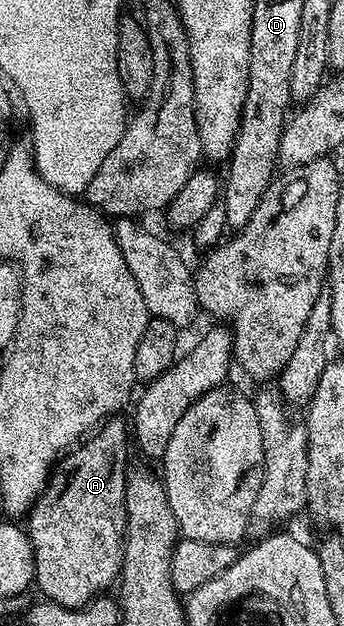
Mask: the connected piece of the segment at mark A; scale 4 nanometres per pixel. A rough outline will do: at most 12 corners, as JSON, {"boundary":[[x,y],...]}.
{"boundary":[[111,423],[26,514],[34,584],[81,609],[120,576],[127,441]]}

